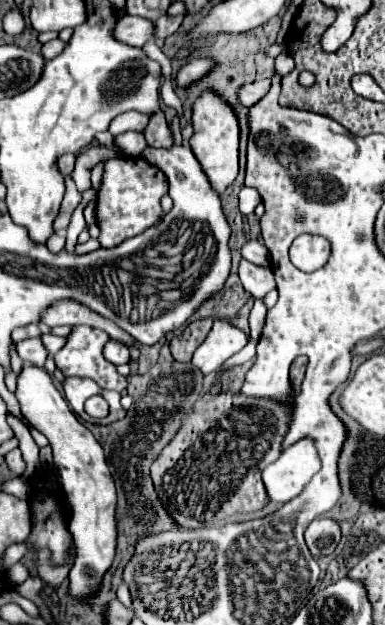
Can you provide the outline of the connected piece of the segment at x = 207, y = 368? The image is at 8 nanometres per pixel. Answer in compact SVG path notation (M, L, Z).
M214 321L214 327L208 333L206 341L196 349L192 363L202 373L214 373L230 355L246 347L248 341L250 337L234 325L226 321Z

